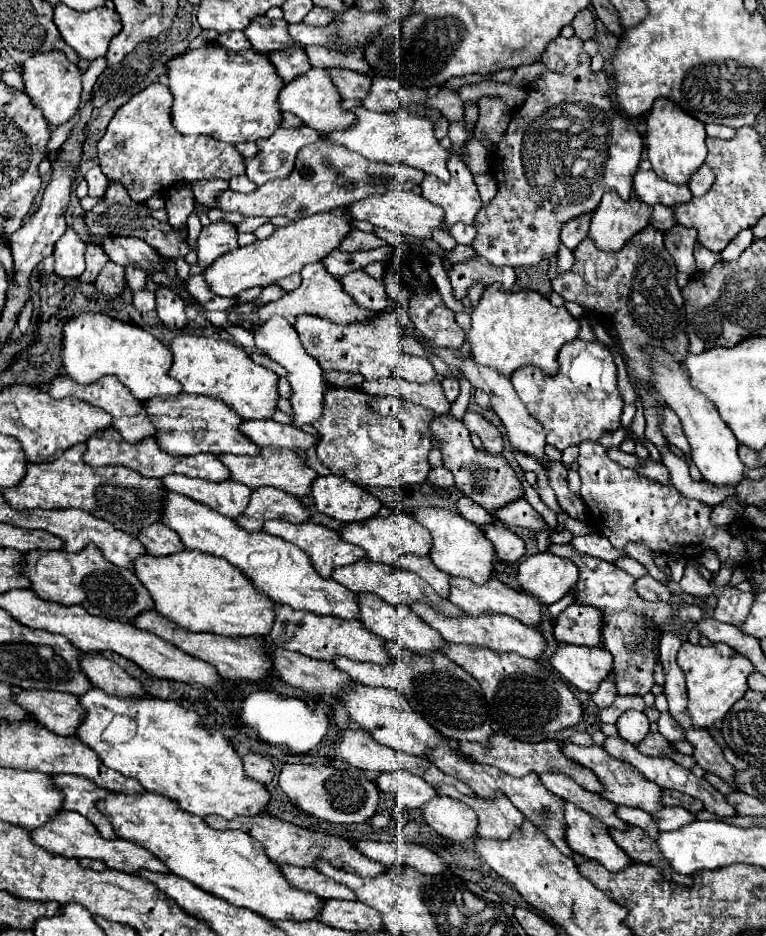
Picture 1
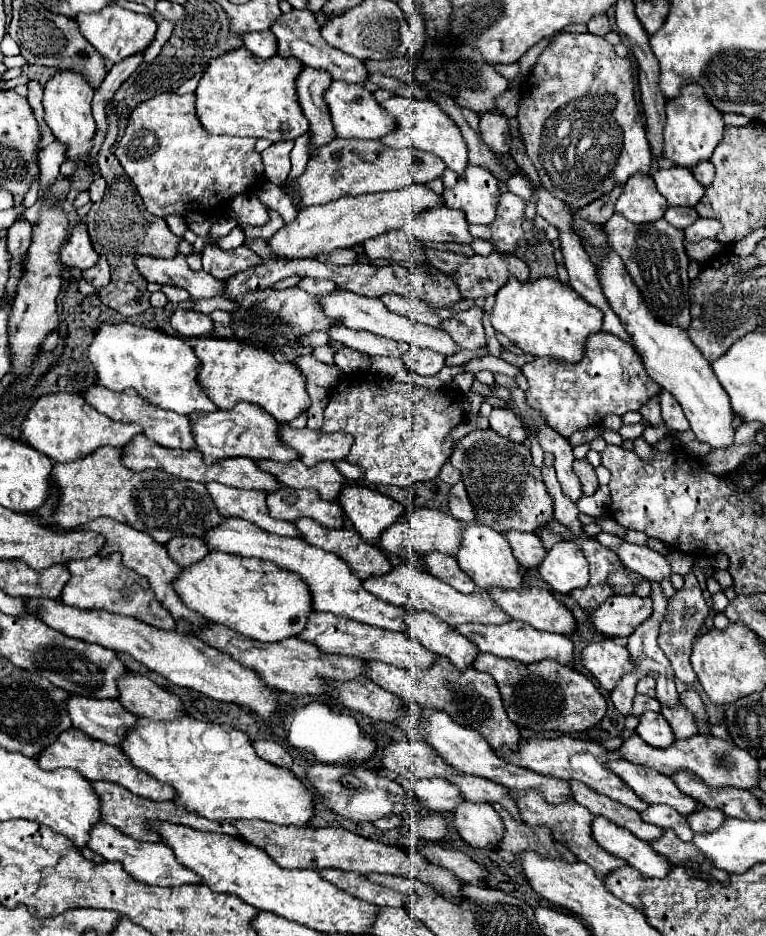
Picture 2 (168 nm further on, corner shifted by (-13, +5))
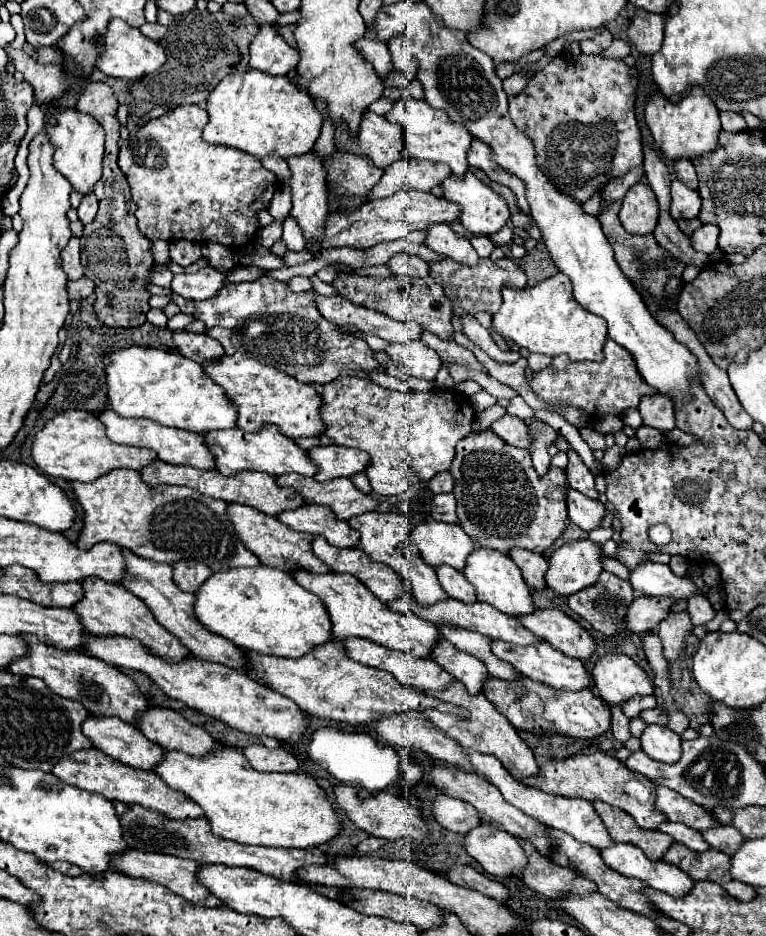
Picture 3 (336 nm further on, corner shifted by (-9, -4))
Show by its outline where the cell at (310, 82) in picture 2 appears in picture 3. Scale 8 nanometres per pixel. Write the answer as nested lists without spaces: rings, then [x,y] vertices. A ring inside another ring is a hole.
[[[313,149],[309,153],[303,153],[301,157],[287,157],[289,171],[291,171],[289,187],[291,187],[291,193],[293,193],[291,215],[301,225],[307,243],[323,235],[323,221],[325,221],[325,217],[329,213],[327,189],[325,189],[325,165],[321,165],[321,161],[325,161],[325,159],[319,157]]]

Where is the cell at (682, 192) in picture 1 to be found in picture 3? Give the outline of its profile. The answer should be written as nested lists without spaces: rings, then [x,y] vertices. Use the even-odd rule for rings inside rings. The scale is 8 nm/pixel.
[[[679,179],[671,181],[671,205],[669,213],[673,219],[693,219],[699,215],[701,209],[701,197],[697,191],[687,189]]]

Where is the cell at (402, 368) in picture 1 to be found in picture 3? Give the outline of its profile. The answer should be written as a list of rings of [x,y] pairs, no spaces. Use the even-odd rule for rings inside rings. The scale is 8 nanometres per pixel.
[[[367,335],[365,337],[369,347],[373,351],[387,351],[391,355],[391,363],[385,367],[385,373],[395,375],[401,379],[401,372],[404,377],[421,377],[427,381],[435,381],[435,375],[441,367],[439,355],[425,347],[421,341],[411,341],[403,345],[403,355],[401,355],[401,343],[389,343],[385,339],[379,339],[377,335]]]

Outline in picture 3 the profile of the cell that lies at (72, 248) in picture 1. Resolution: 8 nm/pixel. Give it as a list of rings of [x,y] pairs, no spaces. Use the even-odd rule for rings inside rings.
[[[71,237],[71,241],[67,243],[67,247],[61,253],[63,259],[63,269],[67,273],[69,279],[77,281],[83,277],[83,265],[81,265],[81,247],[79,247],[79,239]]]

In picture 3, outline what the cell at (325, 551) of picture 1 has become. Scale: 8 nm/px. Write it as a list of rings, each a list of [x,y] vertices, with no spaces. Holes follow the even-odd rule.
[[[315,535],[311,547],[313,553],[335,573],[349,573],[357,577],[383,603],[397,599],[401,593],[407,593],[411,589],[409,583],[405,583],[405,579],[397,571],[389,569],[383,563],[371,561],[371,557],[367,557],[357,547],[353,549],[333,547],[321,535]]]

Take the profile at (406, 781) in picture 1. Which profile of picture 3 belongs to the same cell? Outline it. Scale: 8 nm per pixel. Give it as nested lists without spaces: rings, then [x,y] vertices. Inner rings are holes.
[[[437,795],[431,805],[431,813],[439,825],[455,833],[467,833],[477,823],[481,823],[473,805],[449,795]]]

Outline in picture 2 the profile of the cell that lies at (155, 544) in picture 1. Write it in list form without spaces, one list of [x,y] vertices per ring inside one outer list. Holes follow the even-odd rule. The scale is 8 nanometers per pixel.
[[[179,536],[179,538],[173,538],[169,544],[167,544],[167,552],[169,556],[181,566],[181,568],[189,568],[197,562],[201,562],[207,554],[209,554],[209,548],[203,540],[199,538],[193,538],[193,536]]]

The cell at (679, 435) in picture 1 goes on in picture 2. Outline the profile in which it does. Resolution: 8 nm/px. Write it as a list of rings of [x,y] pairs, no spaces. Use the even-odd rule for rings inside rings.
[[[661,390],[661,392],[659,392],[659,402],[661,402],[663,422],[665,422],[669,428],[673,428],[673,430],[689,430],[689,422],[687,422],[687,418],[685,418],[681,406],[677,404],[677,400],[675,400],[669,392]]]

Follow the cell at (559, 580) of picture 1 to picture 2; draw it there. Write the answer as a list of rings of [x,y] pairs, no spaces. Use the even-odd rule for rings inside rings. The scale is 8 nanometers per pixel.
[[[563,540],[557,542],[539,566],[541,578],[557,592],[569,594],[589,582],[589,562],[581,554],[581,546]]]

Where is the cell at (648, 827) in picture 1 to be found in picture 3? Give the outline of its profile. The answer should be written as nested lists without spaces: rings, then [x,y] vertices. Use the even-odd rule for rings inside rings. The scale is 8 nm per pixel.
[[[663,821],[663,823],[659,825],[659,831],[663,831],[663,833],[667,833],[667,835],[671,835],[675,841],[679,841],[679,843],[687,845],[691,851],[701,853],[701,851],[707,851],[707,849],[709,849],[709,845],[703,841],[701,833],[699,833],[699,831],[695,831],[695,829],[689,829],[687,825]]]

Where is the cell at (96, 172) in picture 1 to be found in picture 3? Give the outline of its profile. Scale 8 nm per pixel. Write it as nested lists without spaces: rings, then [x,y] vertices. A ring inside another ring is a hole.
[[[87,193],[77,211],[79,211],[79,219],[85,225],[91,223],[95,219],[95,215],[97,215],[97,197],[95,197],[95,193]]]

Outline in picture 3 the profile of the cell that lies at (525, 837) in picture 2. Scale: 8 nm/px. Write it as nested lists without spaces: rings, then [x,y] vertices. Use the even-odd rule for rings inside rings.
[[[523,839],[519,841],[527,855],[527,865],[521,873],[521,881],[529,889],[549,899],[553,897],[557,899],[561,897],[561,893],[589,893],[591,889],[595,891],[593,881],[585,879],[583,875],[577,875],[569,867],[561,867],[553,863],[549,857],[543,857],[541,853],[537,853],[537,849],[529,841],[523,841]]]

